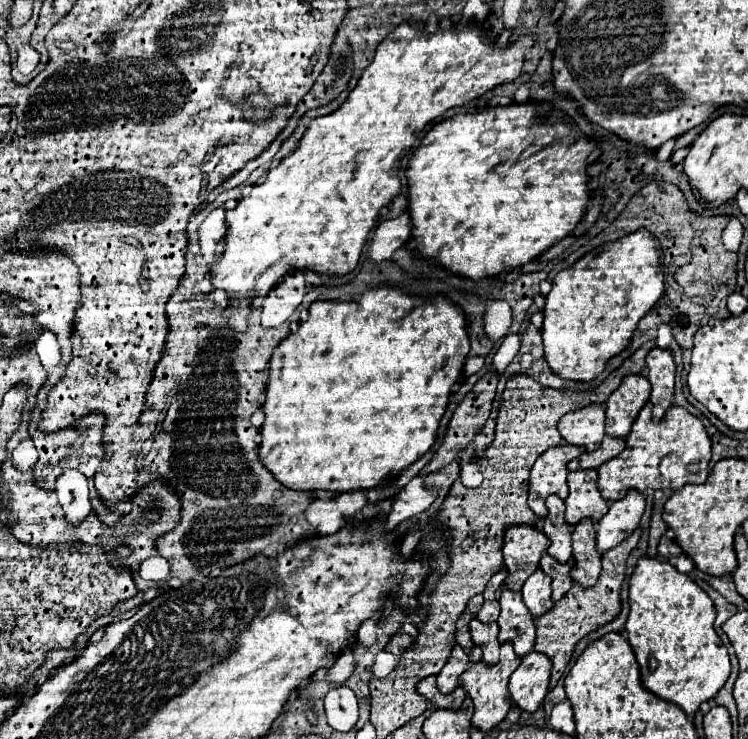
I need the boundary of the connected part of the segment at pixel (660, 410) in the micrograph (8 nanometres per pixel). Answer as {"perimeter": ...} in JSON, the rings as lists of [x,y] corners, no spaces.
{"perimeter":[[[652,348],[646,356],[646,378],[652,384],[652,416],[654,422],[658,422],[664,412],[672,406],[674,396],[674,376],[676,376],[676,364],[670,350]]]}

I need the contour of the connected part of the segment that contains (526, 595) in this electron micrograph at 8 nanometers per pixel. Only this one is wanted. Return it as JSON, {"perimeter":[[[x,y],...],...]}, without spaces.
{"perimeter":[[[536,570],[522,586],[522,598],[530,614],[542,616],[554,608],[554,602],[550,598],[552,588],[550,588],[550,576],[546,576],[542,570]]]}

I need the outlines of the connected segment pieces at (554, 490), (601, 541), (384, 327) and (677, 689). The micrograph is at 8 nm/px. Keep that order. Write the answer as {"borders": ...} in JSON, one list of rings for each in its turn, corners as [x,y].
{"borders":[[[[564,442],[538,456],[530,472],[530,496],[528,496],[528,506],[534,510],[536,516],[546,516],[544,502],[550,494],[558,494],[562,500],[568,496],[566,464],[578,458],[584,450],[586,448],[582,446]]],[[[628,490],[626,498],[610,504],[608,514],[596,522],[596,546],[600,552],[614,548],[618,542],[626,540],[626,536],[632,534],[644,514],[644,504],[646,500],[638,490]]],[[[376,286],[362,294],[352,296],[352,300],[316,300],[308,310],[308,318],[300,322],[298,330],[288,334],[272,354],[270,378],[266,386],[266,402],[262,406],[266,420],[260,428],[260,458],[264,466],[292,490],[372,490],[378,484],[398,476],[406,466],[422,458],[436,440],[436,430],[446,412],[452,386],[462,374],[464,362],[470,352],[470,340],[466,338],[466,314],[450,298],[438,296],[418,296],[404,292],[398,286]]],[[[658,558],[638,560],[628,590],[630,614],[624,630],[640,664],[642,684],[694,716],[700,704],[714,698],[730,676],[726,646],[712,626],[716,618],[714,604],[696,582]]]]}

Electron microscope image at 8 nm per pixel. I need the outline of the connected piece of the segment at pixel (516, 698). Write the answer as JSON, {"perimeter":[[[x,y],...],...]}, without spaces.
{"perimeter":[[[534,650],[528,652],[522,658],[518,670],[510,678],[508,688],[512,694],[512,702],[526,712],[536,712],[548,692],[550,674],[552,674],[550,658]]]}

